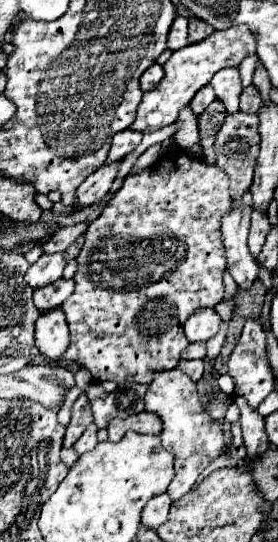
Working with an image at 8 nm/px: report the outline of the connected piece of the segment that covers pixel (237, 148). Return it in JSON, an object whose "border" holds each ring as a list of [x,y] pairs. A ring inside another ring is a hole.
{"border":[[[226,114],[226,122],[222,124],[220,132],[216,134],[216,164],[230,176],[230,196],[232,198],[242,198],[242,194],[250,188],[252,184],[252,174],[254,166],[258,162],[258,152],[260,152],[260,134],[258,134],[258,114]]]}

